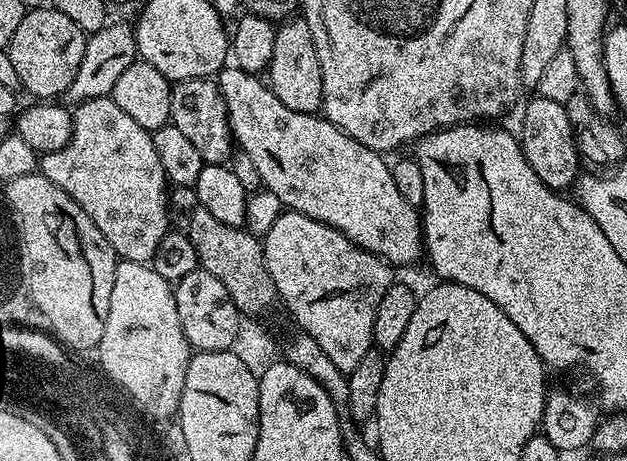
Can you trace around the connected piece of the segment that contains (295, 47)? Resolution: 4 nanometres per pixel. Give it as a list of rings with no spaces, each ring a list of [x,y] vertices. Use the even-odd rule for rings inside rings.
[[[290,16],[275,29],[275,44],[271,47],[271,60],[267,71],[267,85],[287,108],[304,114],[317,114],[323,100],[323,80],[319,68],[319,56],[311,28],[304,17]]]

